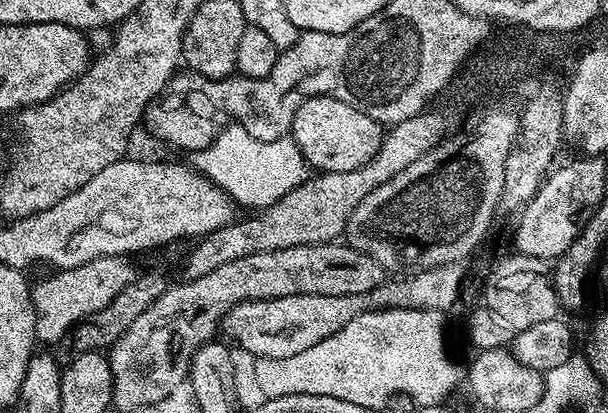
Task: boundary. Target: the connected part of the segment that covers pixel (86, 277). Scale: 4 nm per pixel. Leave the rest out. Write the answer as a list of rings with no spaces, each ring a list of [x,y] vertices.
[[[124,256],[115,258],[95,258],[69,270],[56,270],[49,278],[32,286],[32,303],[34,304],[34,328],[36,329],[37,343],[65,341],[66,335],[73,326],[77,326],[91,314],[96,314],[122,288],[126,288],[138,277],[138,270],[131,266],[129,259]]]

